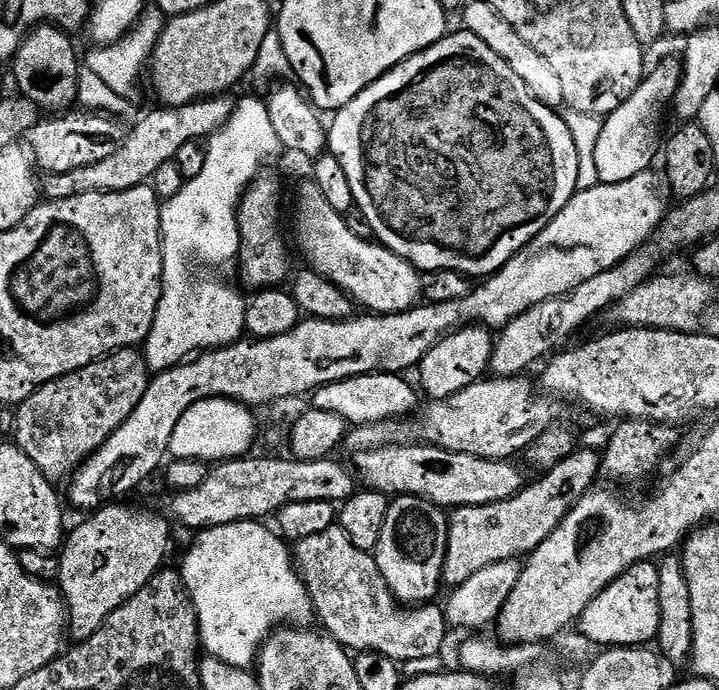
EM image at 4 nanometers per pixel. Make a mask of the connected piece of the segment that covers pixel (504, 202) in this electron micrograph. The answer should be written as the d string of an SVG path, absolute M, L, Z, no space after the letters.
M460 30L457 36L445 35L444 39L430 48L409 56L403 64L396 65L387 78L375 80L358 97L360 112L352 116L349 124L331 125L327 129L328 145L331 155L339 156L342 170L350 182L350 190L356 199L355 207L360 208L366 223L372 227L371 235L396 256L401 256L413 268L424 274L454 270L463 272L469 278L487 278L505 268L536 235L552 221L559 212L572 201L578 189L578 150L574 138L568 129L568 121L555 108L547 108L510 70L510 66L482 38L470 31Z

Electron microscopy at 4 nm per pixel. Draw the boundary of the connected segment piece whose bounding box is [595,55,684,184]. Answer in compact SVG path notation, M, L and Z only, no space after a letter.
M677 55L668 56L661 60L660 64L652 71L645 75L642 83L639 84L637 90L630 98L623 103L618 110L609 115L601 125L598 145L595 146L595 166L598 168L598 174L601 183L617 184L618 182L629 181L630 178L636 177L642 172L651 169L652 162L656 156L658 146L662 144L662 140L658 138L658 121L667 110L673 105L677 96L679 87L683 80L684 64L683 59Z

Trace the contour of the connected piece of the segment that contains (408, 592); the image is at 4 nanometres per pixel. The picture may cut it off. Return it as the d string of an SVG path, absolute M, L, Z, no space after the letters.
M398 496L389 503L385 525L374 551L378 570L397 600L405 606L423 606L437 599L444 578L450 516L421 496Z

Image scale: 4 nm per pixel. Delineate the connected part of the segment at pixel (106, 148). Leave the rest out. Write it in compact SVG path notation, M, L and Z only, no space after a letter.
M69 111L67 114L57 115L55 118L41 119L28 131L26 140L32 149L32 159L36 161L41 169L45 168L45 173L57 176L66 174L74 170L82 170L84 166L94 166L96 162L102 162L110 158L124 145L126 130L112 116L99 116L96 112L76 112Z

